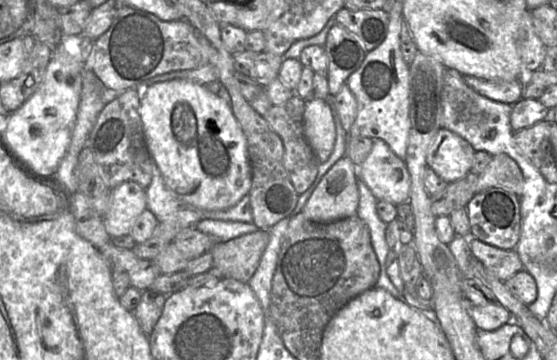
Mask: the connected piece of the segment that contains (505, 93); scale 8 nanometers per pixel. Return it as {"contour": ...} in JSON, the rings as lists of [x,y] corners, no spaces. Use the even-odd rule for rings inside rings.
{"contour":[[[465,76],[464,81],[477,93],[491,100],[513,105],[523,99],[523,84],[519,79],[508,82],[487,81],[474,76]]]}

